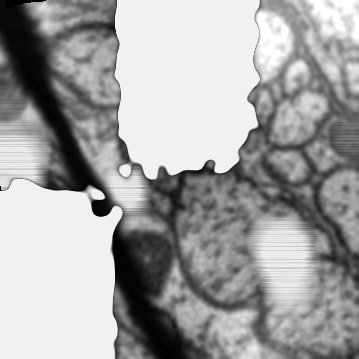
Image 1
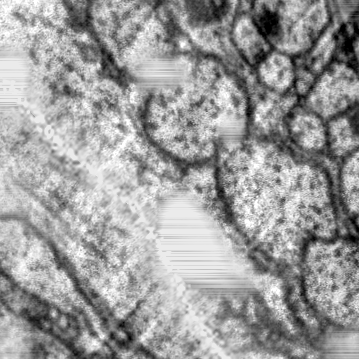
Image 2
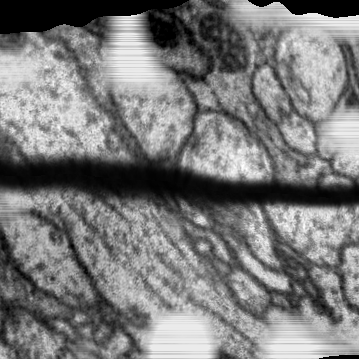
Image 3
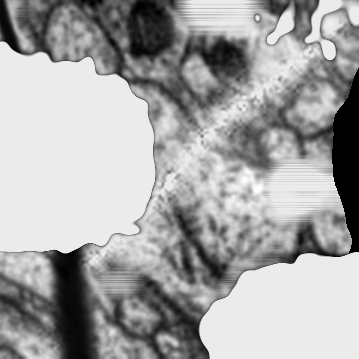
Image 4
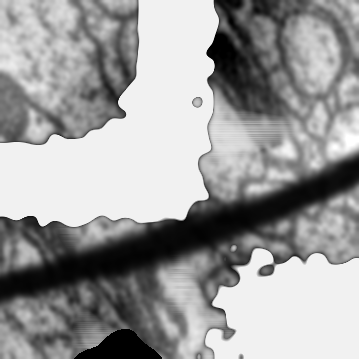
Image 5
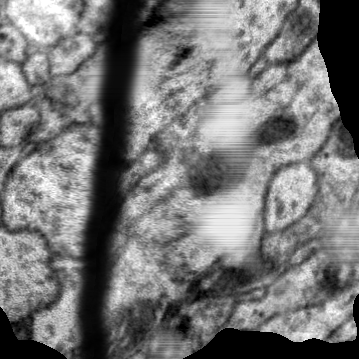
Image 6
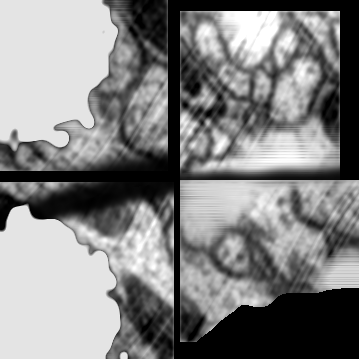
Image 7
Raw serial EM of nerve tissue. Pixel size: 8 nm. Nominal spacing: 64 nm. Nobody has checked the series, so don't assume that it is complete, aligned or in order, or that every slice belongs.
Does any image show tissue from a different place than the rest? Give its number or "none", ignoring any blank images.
none

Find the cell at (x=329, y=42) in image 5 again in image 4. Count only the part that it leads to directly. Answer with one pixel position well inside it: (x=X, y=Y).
(x=250, y=45)

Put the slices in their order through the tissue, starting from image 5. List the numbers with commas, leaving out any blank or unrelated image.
5, 1, 7, 6, 3, 2, 4

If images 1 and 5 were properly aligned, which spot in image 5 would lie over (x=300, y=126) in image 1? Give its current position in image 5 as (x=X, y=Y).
(x=355, y=145)

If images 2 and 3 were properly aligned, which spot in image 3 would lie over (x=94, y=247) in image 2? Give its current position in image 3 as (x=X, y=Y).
(x=112, y=224)

